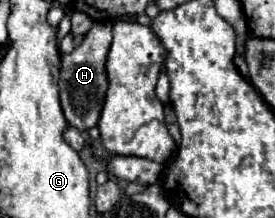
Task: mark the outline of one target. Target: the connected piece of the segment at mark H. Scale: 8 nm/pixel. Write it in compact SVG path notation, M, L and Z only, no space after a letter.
M96 22L84 40L70 52L62 54L62 68L60 68L60 104L64 118L70 126L78 130L90 130L98 124L106 90L108 90L108 76L106 76L106 56L112 44L112 24Z

